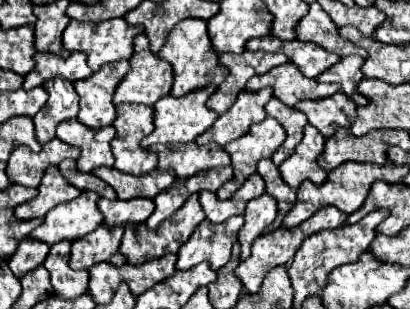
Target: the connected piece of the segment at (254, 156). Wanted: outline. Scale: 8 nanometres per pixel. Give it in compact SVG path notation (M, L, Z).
M268 116L264 122L252 124L242 138L228 142L224 148L232 158L234 178L218 190L218 196L224 200L230 198L244 184L244 180L256 172L256 164L262 158L270 158L280 148L284 138L286 130L280 122L274 122L274 118Z

